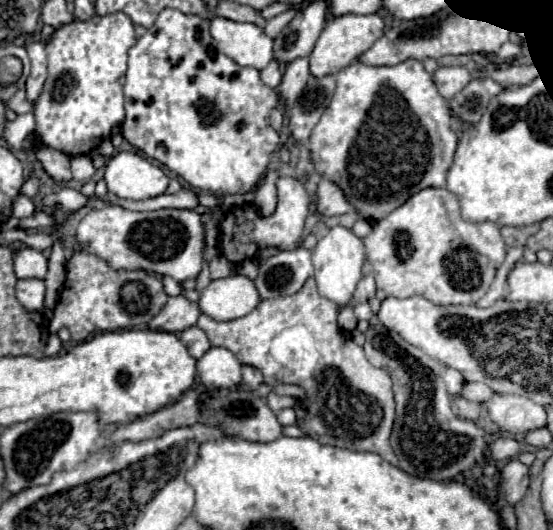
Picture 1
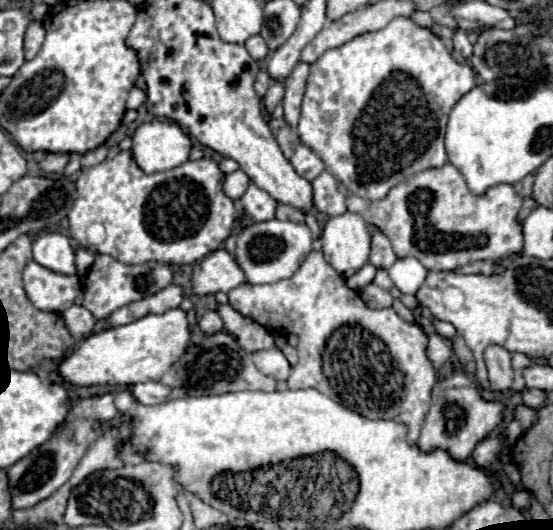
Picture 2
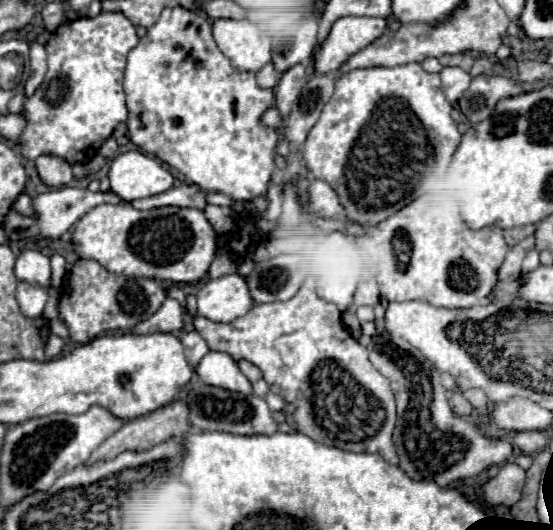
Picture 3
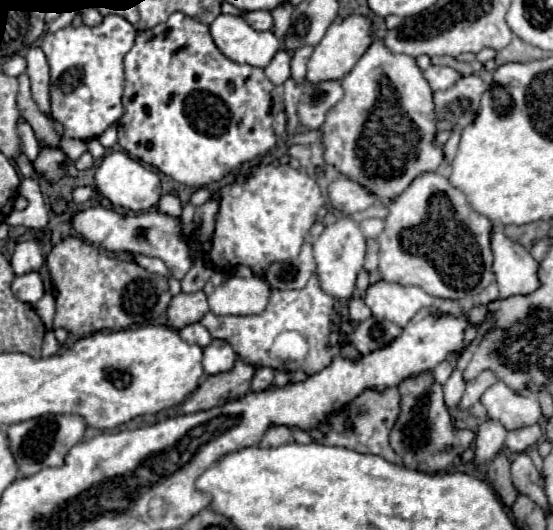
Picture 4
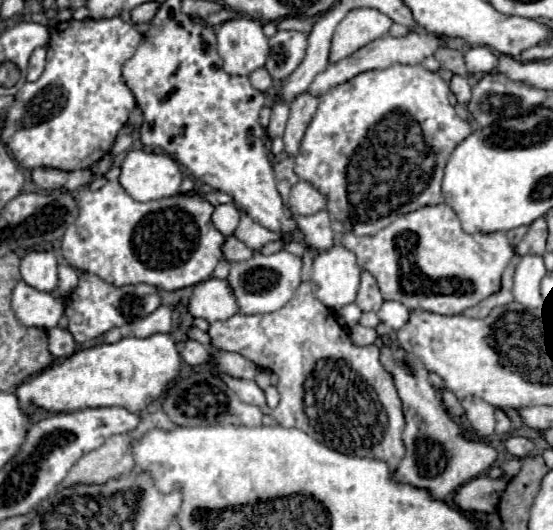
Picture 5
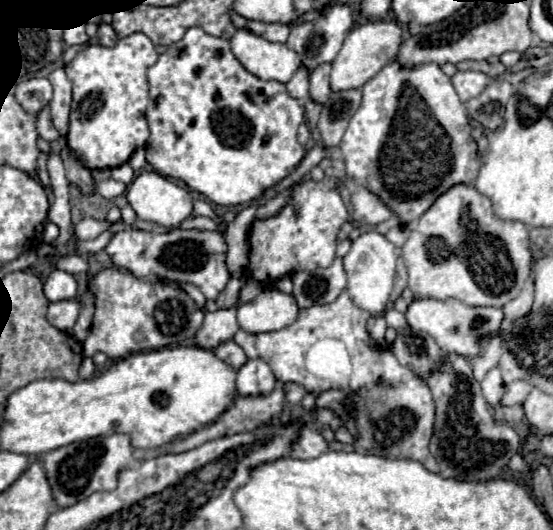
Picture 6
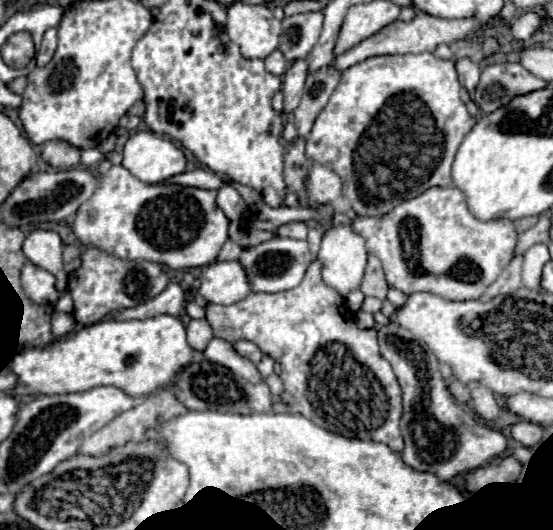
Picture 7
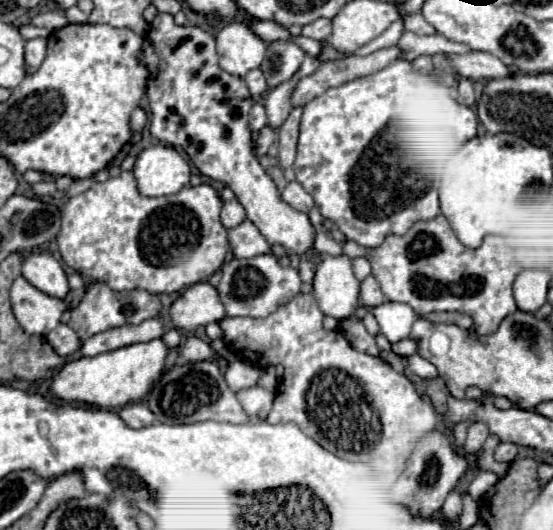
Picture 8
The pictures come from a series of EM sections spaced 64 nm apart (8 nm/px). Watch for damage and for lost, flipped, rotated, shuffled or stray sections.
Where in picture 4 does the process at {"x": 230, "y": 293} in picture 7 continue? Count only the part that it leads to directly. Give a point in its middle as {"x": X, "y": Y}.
{"x": 237, "y": 296}

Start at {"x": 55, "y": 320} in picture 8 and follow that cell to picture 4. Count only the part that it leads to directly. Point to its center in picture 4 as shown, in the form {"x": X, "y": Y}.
{"x": 28, "y": 288}

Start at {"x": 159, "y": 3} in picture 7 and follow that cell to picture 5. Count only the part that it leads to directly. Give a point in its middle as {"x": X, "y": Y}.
{"x": 142, "y": 14}

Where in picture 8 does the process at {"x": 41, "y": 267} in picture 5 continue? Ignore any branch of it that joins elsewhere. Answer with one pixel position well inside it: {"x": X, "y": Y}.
{"x": 42, "y": 270}

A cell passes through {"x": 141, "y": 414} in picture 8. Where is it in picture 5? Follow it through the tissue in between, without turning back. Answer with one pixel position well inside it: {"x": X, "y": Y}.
{"x": 52, "y": 446}

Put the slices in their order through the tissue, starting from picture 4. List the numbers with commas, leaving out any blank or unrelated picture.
4, 6, 1, 3, 7, 5, 2, 8

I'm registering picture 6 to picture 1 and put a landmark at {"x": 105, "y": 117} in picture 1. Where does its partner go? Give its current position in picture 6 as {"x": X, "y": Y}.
{"x": 130, "y": 138}

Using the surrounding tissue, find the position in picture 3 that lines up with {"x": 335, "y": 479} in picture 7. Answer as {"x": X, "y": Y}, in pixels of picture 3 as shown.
{"x": 333, "y": 493}

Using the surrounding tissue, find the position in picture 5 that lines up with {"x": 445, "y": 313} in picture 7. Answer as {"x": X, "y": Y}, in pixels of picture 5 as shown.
{"x": 440, "y": 325}

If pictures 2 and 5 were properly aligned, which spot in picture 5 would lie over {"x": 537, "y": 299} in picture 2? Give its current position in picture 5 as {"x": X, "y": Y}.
{"x": 522, "y": 350}

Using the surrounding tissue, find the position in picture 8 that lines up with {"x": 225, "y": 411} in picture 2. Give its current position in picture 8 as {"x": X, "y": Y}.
{"x": 203, "y": 441}

